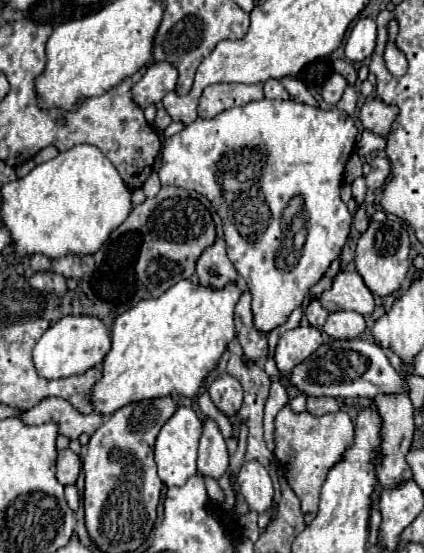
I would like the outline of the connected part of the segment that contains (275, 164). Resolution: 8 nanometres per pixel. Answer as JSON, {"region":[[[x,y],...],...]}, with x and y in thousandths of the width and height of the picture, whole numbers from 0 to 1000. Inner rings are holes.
{"region":[[[613,179],[528,201],[500,215],[462,215],[387,255],[382,302],[373,309],[382,335],[458,342],[486,353],[505,371],[528,400],[538,465],[594,530],[594,566],[613,599],[637,602],[675,584],[679,570],[712,552],[726,519],[764,497],[816,439],[830,389],[802,360],[802,331],[816,291],[840,262],[840,241],[844,233],[830,212],[792,193],[769,201],[684,179]],[[575,266],[613,266],[613,273],[623,273],[613,316],[575,316],[575,295],[557,288],[557,273],[575,273]]]}

